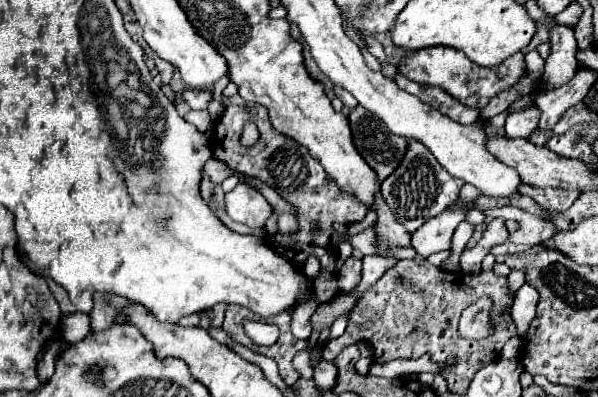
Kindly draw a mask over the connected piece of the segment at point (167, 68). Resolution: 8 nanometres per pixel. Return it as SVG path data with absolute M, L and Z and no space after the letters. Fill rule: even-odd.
M146 48L146 54L150 56L150 58L154 58L154 62L156 62L156 68L158 68L158 72L160 72L160 76L162 76L162 82L164 84L168 84L170 80L172 80L172 74L174 74L174 66L170 64L170 62L166 62L166 60L162 60L162 58L158 58L158 56L154 56L148 48Z

